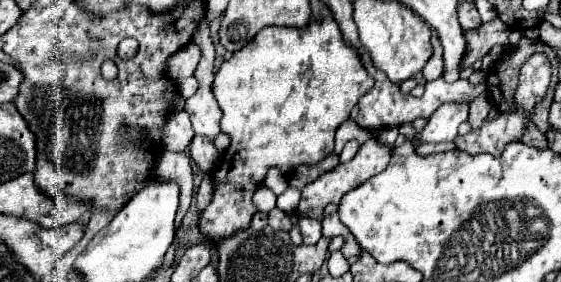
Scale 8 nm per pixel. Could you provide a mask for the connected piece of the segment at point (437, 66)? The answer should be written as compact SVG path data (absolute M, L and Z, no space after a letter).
M430 28L433 36L431 37L431 43L433 44L433 55L423 68L423 76L426 81L432 81L443 76L444 62L443 62L443 48L439 42L437 33Z

